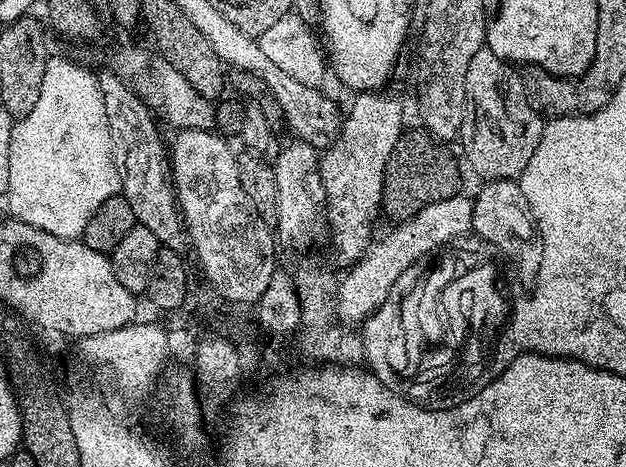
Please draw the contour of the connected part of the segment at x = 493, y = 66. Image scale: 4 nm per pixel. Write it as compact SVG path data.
M488 46L479 50L467 66L465 113L459 145L465 151L469 168L482 181L517 180L523 174L535 146L539 146L546 121L527 98L526 81L517 77L518 69L499 58Z

